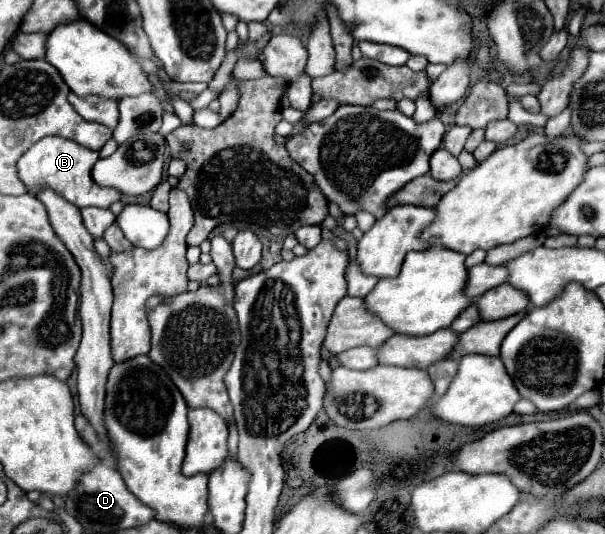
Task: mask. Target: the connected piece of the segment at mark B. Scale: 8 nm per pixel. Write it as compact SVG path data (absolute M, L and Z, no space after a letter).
M48 136L22 154L22 158L18 160L18 176L26 184L26 190L34 196L42 188L50 188L76 208L88 208L88 206L108 208L110 204L120 200L120 192L116 192L114 188L102 188L92 180L90 170L98 158L100 158L98 152L88 150L72 140L60 136Z

